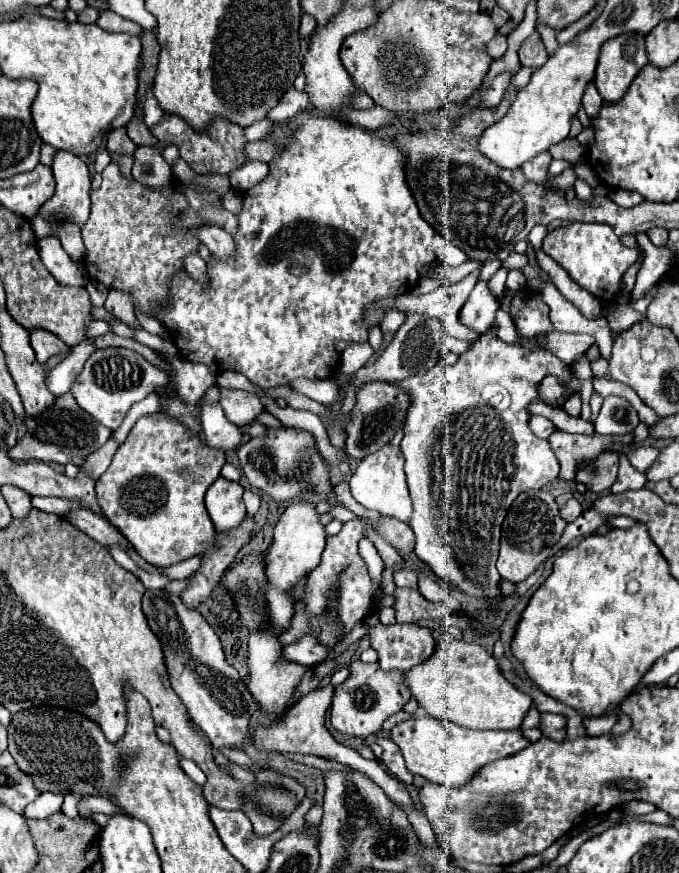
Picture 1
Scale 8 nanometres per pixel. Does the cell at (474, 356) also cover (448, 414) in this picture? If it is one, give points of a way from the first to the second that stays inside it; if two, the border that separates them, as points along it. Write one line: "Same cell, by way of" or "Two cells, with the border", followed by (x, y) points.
Same cell, by way of (470, 381)

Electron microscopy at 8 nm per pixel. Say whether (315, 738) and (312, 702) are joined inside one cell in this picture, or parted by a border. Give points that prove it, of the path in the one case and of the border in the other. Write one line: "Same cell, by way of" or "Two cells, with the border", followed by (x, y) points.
Same cell, by way of (314, 720)

